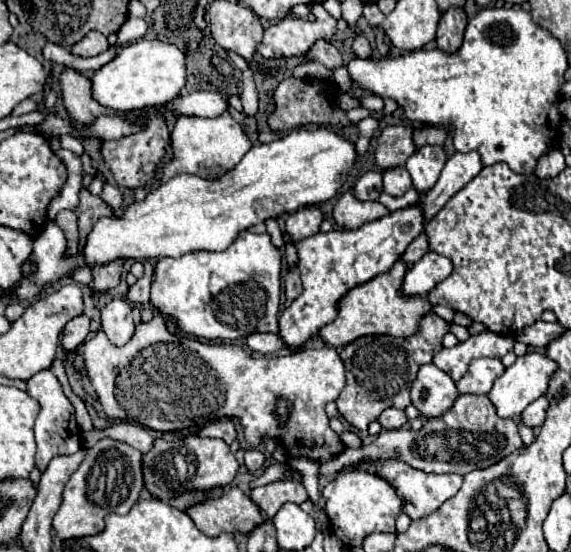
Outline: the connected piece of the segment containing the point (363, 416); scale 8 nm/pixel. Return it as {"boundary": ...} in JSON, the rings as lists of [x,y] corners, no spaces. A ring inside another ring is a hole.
{"boundary":[[[429,313],[421,319],[419,331],[407,339],[405,337],[397,339],[387,335],[367,335],[349,343],[341,353],[347,371],[347,385],[335,401],[341,417],[351,427],[365,433],[367,425],[375,421],[385,409],[389,407],[405,409],[407,405],[411,405],[409,389],[417,375],[417,369],[425,363],[431,363],[433,355],[443,349],[441,341],[449,331],[451,329],[445,319],[441,319],[435,313]],[[405,361],[407,361],[407,369],[405,369]]]}

